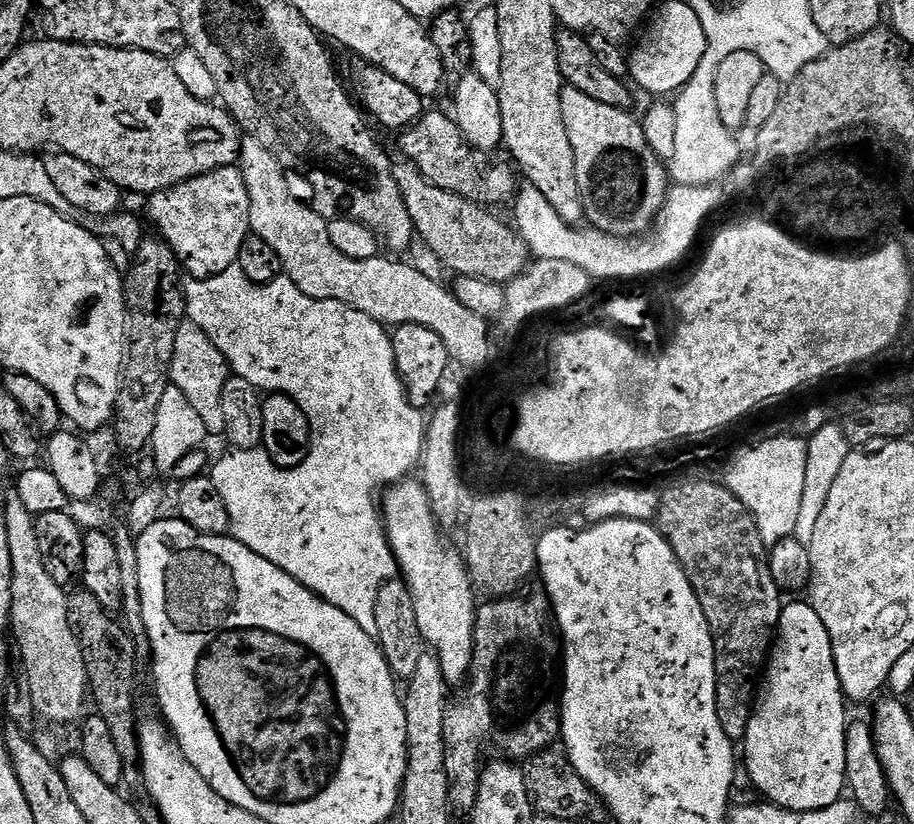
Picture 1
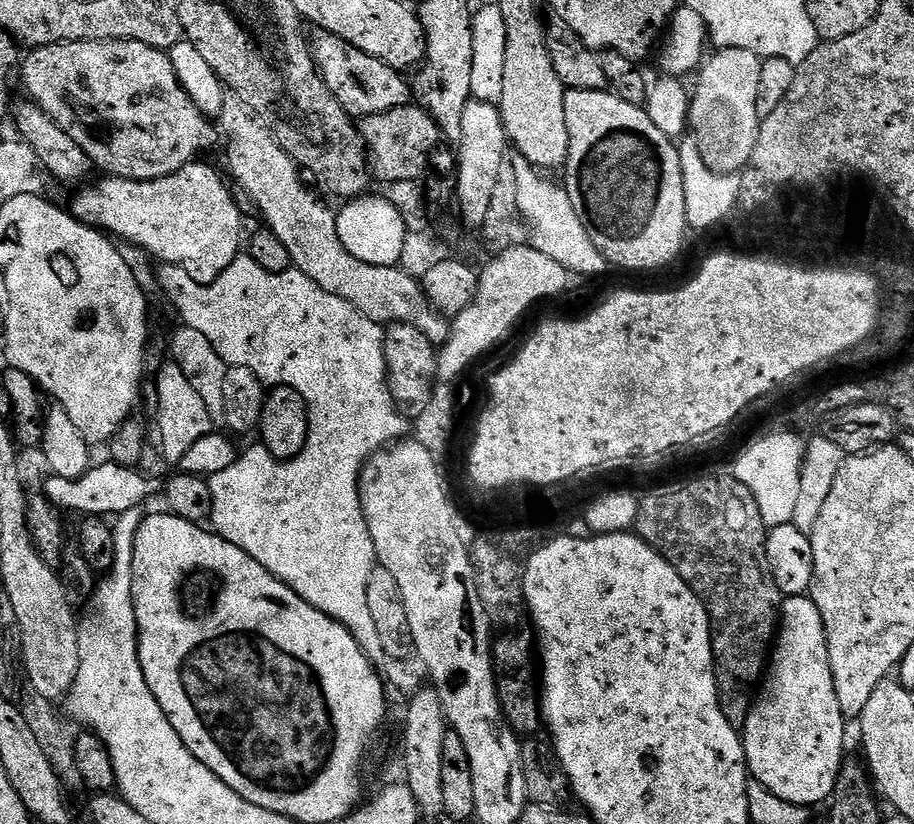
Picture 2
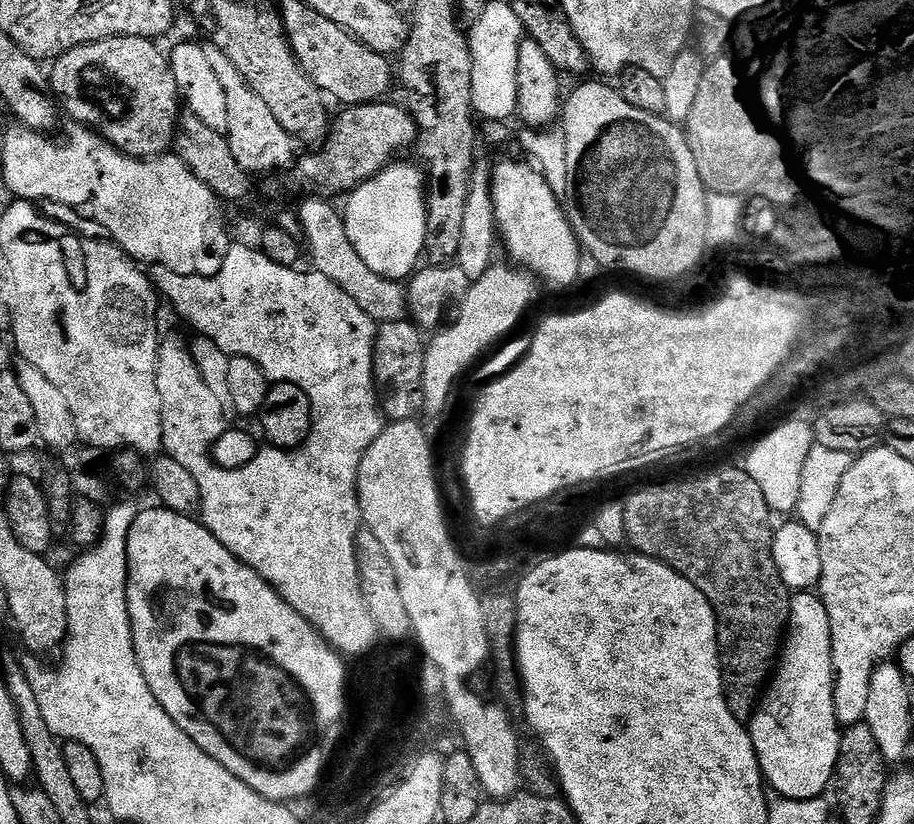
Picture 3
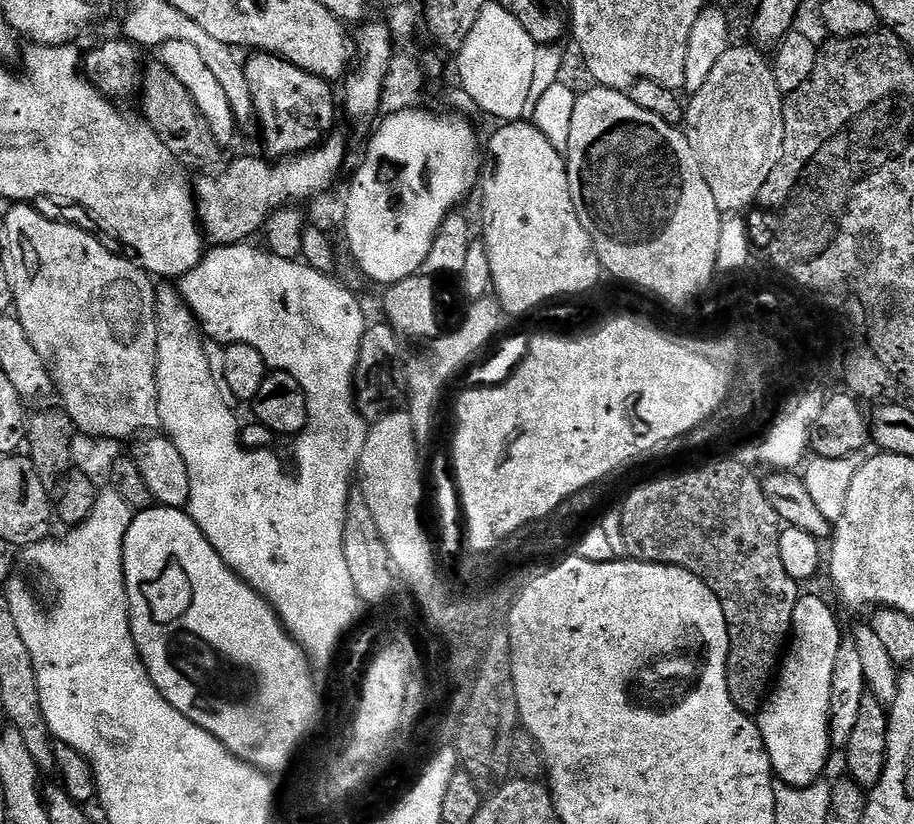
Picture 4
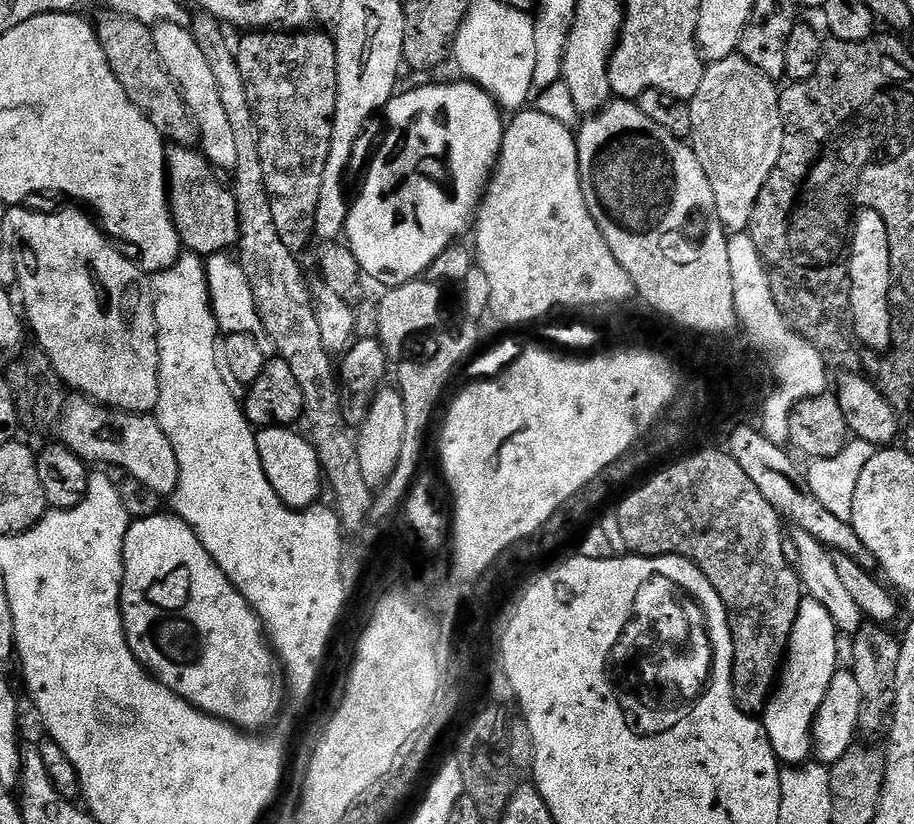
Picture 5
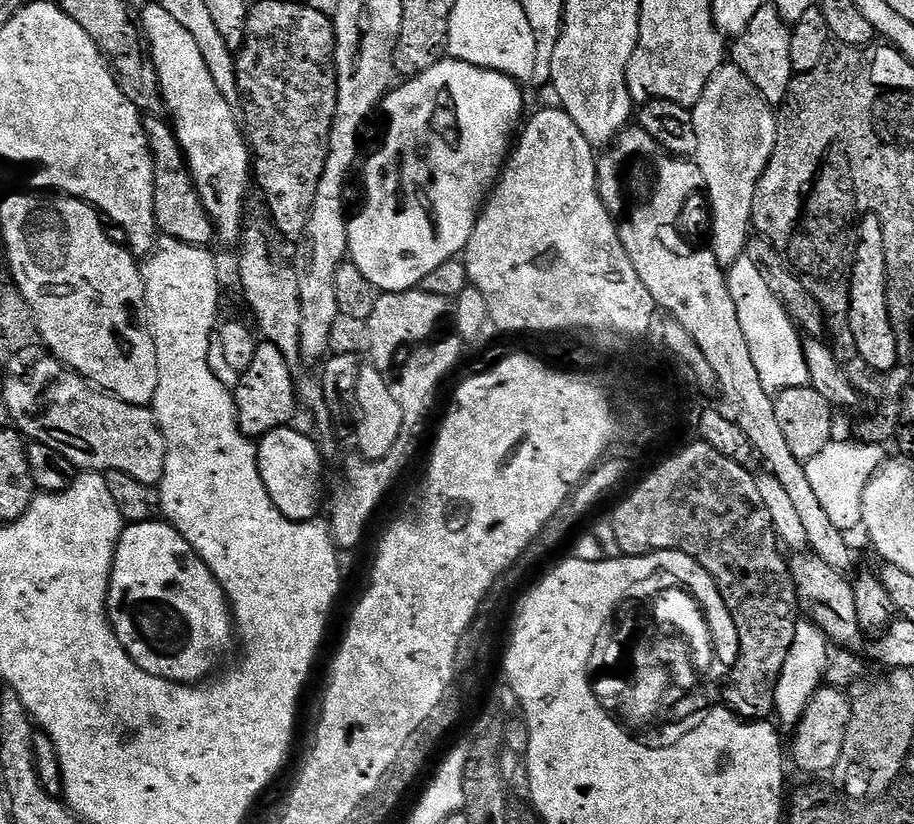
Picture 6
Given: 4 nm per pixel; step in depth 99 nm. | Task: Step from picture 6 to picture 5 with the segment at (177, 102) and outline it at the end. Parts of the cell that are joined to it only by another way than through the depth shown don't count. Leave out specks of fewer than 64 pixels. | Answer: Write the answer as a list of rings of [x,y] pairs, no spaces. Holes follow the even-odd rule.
[[[158,24],[152,28],[152,37],[154,46],[158,46],[158,58],[162,58],[162,66],[166,66],[170,78],[174,78],[189,112],[196,119],[196,128],[200,132],[199,147],[204,157],[217,170],[235,169],[238,153],[234,143],[234,130],[226,118],[225,108],[222,107],[222,97],[218,95],[218,82],[214,82],[210,62],[206,62],[206,54],[198,50],[195,36],[180,24]]]

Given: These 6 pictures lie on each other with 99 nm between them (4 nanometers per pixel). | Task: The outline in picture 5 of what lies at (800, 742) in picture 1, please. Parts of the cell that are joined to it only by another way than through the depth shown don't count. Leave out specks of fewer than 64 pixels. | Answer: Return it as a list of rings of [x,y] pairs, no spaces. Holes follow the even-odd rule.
[[[805,595],[798,606],[798,618],[794,618],[794,630],[788,639],[788,650],[778,677],[778,683],[762,713],[762,723],[770,738],[770,746],[777,760],[784,766],[800,766],[813,755],[812,723],[826,698],[826,690],[830,690],[830,682],[838,670],[836,664],[840,660],[840,644],[834,618],[830,618],[830,610],[822,606],[810,595]]]

